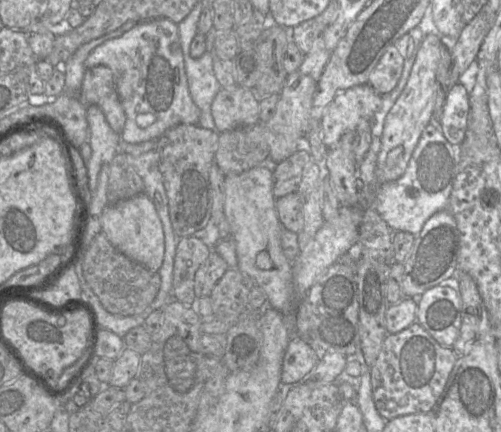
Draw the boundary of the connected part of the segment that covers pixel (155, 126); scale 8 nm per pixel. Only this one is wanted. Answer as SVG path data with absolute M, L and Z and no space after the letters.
M169 19L135 25L122 36L105 41L93 49L84 62L85 70L104 65L113 74L116 91L126 115L126 122L120 138L136 144L157 140L167 130L180 124L198 125L200 110L193 102L188 88L184 56L180 44L178 25Z

